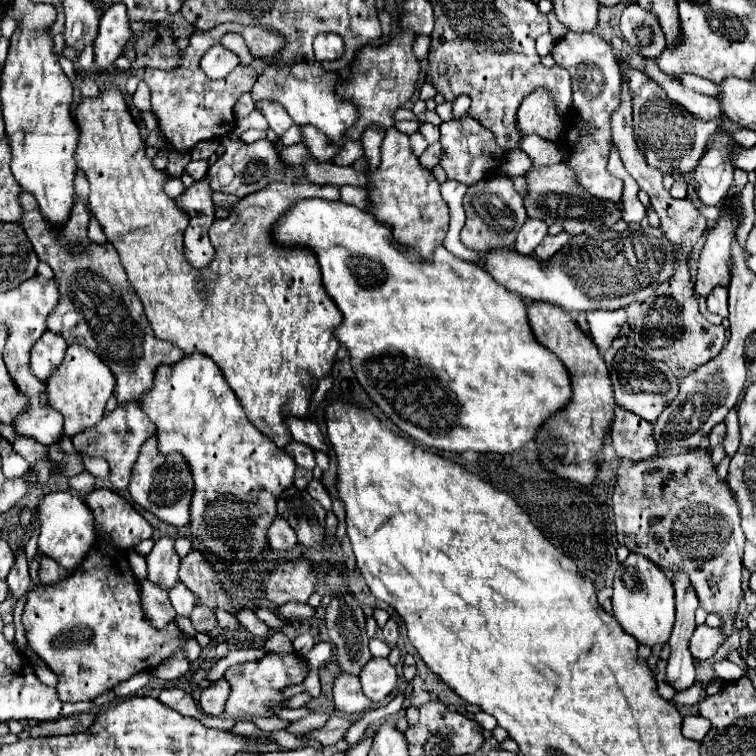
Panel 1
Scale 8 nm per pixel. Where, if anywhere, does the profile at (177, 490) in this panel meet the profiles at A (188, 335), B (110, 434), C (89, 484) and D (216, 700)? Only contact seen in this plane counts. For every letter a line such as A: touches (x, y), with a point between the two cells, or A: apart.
A: apart
B: touches (136, 459)
C: apart
D: apart

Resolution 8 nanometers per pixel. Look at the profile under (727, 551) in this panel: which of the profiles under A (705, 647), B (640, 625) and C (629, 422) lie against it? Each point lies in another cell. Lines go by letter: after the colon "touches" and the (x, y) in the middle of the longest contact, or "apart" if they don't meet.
A: touches (723, 632)
B: touches (648, 559)
C: touches (648, 458)

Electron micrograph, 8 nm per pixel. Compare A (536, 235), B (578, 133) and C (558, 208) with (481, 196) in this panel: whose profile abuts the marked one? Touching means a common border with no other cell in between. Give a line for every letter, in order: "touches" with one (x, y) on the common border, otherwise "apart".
A: touches (518, 231)
B: apart
C: touches (525, 208)

